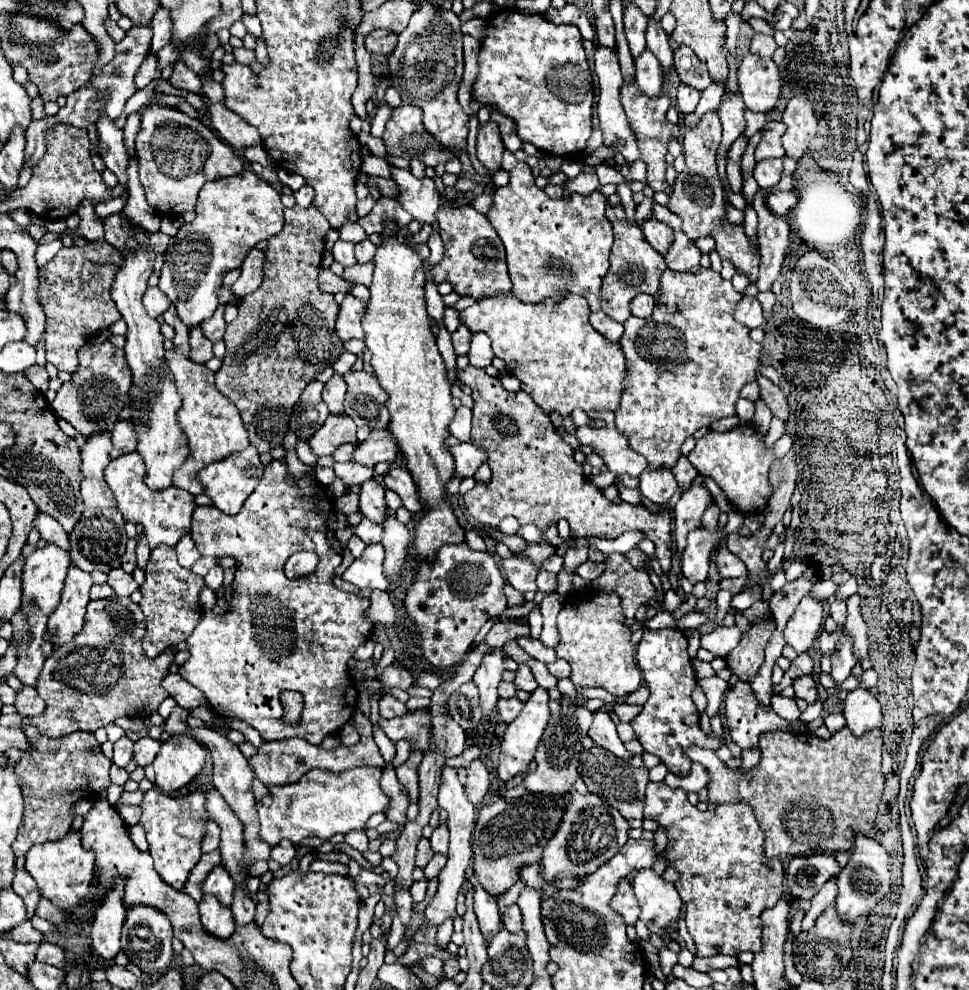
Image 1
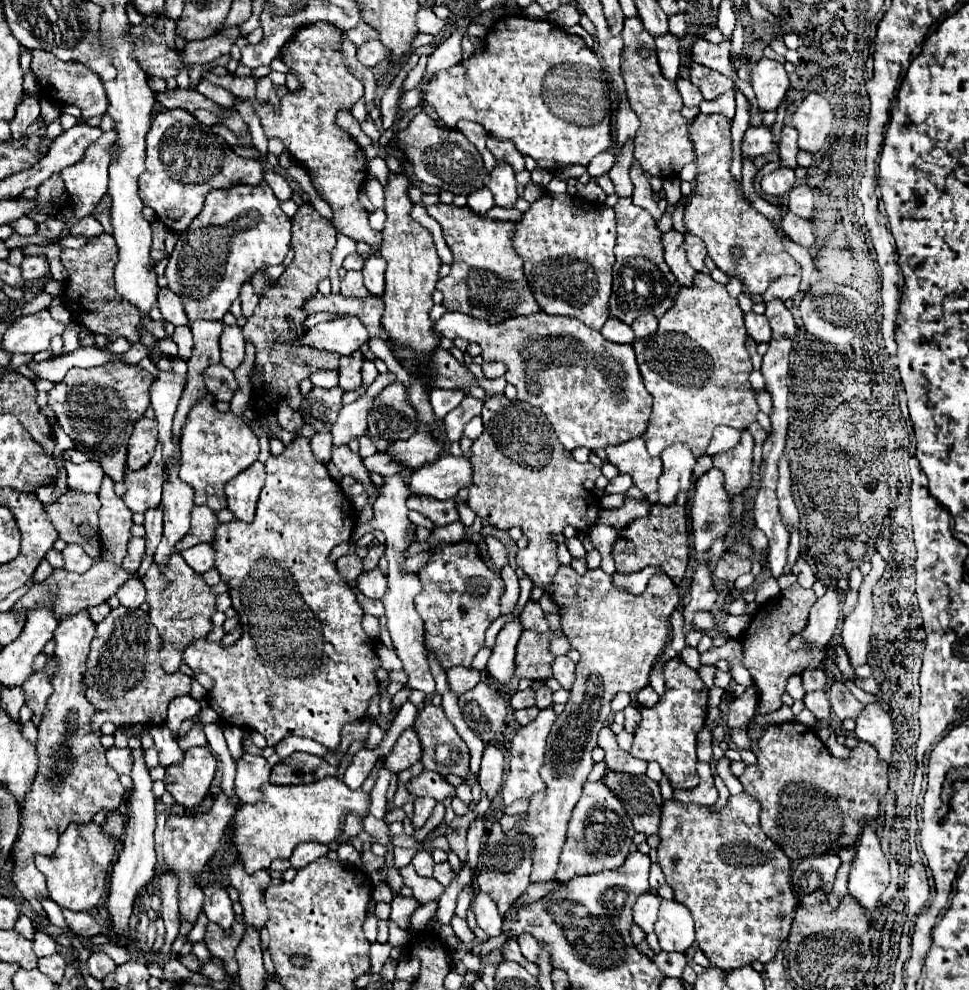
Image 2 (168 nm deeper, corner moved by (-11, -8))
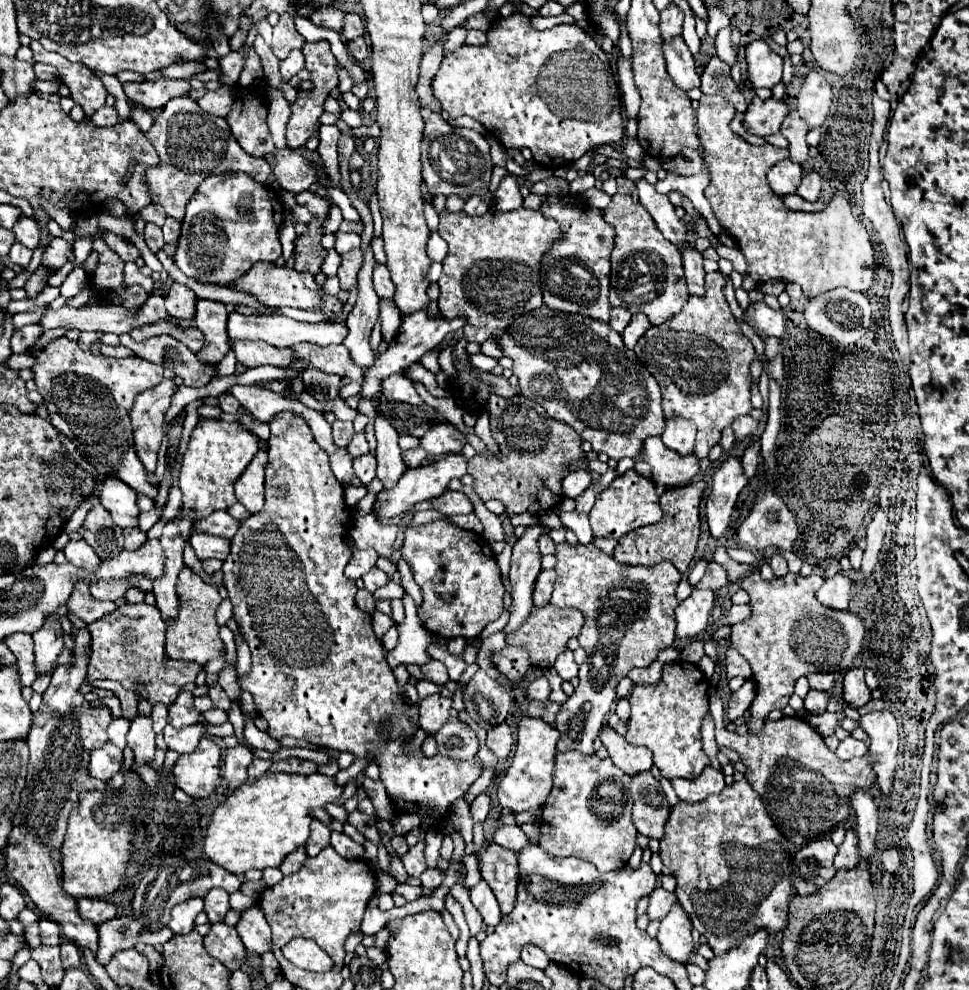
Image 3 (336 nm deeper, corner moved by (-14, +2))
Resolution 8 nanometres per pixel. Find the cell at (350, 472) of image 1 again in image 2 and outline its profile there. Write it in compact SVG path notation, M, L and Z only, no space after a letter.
M375 453L371 457L365 457L363 459L365 467L379 473L379 475L395 475L395 473L403 473L407 469L405 463L401 461L395 461L393 457L385 455L385 453Z

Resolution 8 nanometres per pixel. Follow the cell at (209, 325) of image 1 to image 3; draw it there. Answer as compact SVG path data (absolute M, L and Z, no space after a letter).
M240 341L232 345L232 351L236 353L236 361L244 365L246 369L260 367L260 365L274 365L274 367L286 367L294 357L292 349L278 349L268 343L260 341Z

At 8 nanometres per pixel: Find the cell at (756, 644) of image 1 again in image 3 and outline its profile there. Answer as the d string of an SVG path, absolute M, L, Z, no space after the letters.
M758 571L740 579L740 587L750 595L752 613L746 621L732 625L730 643L748 659L752 679L756 683L756 699L752 701L750 731L762 729L764 719L774 709L784 709L798 677L808 673L836 673L846 671L860 653L864 625L858 615L848 611L832 611L818 603L816 591L824 579L818 573L802 577L788 573L772 581L762 581Z

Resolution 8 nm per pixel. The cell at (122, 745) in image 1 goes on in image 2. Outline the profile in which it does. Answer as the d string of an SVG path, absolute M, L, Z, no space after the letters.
M125 747L125 749L107 749L107 765L111 769L115 769L119 775L129 775L131 773L131 765L133 765L133 759L131 759L131 749Z

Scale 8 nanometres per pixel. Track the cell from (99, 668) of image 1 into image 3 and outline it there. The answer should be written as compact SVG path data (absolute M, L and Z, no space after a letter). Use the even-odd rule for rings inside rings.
M124 603L116 607L114 613L90 623L88 631L92 635L88 679L90 681L96 681L96 679L118 681L124 689L134 691L138 695L138 701L146 699L150 705L164 703L168 707L178 697L180 689L192 683L198 671L202 669L202 665L198 663L172 661L164 655L166 623L162 621L162 615L156 605ZM138 685L142 685L148 691L148 697L142 697L138 693Z

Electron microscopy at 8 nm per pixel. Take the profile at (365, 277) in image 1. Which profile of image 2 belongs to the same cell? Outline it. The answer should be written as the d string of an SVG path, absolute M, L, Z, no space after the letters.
M347 271L341 279L341 295L343 297L367 297L369 291L363 285L361 271Z

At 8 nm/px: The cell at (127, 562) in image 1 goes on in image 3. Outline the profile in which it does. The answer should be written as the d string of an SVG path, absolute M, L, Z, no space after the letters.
M138 527L124 529L124 549L126 551L136 551L146 543L146 533L140 531Z

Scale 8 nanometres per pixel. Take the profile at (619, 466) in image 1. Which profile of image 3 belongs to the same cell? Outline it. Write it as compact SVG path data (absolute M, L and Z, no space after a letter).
M648 437L644 441L640 461L646 461L652 467L652 481L662 487L686 485L698 475L698 457L676 455L676 451L668 449L660 437Z

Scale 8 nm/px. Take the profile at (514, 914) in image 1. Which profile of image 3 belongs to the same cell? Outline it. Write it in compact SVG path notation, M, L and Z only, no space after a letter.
M524 947L522 949L522 961L526 965L538 967L538 969L546 969L548 967L548 957L538 947Z

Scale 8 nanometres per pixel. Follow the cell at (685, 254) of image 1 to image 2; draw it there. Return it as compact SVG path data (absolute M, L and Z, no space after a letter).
M685 235L685 251L687 251L687 257L689 257L689 263L695 271L701 271L705 265L703 265L703 259L707 255L705 251L705 245L699 237L695 235Z

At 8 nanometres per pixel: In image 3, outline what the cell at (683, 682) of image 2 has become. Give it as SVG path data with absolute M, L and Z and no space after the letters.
M676 661L676 663L666 663L662 671L662 681L652 687L652 685L636 685L628 697L632 705L632 715L628 719L628 733L626 741L632 745L644 745L654 753L654 765L662 771L662 777L666 779L696 779L702 769L710 763L706 753L702 751L700 743L700 723L704 715L708 713L708 679L704 673L698 669L698 665L688 663L688 661Z

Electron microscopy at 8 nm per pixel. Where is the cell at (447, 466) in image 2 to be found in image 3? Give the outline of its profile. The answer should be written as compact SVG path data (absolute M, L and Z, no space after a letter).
M450 453L450 455L444 455L444 457L436 459L434 463L428 463L428 465L416 467L416 469L406 469L406 473L400 477L400 481L398 481L398 485L394 489L382 489L378 493L378 499L374 503L376 517L378 519L394 517L394 515L400 515L404 511L408 511L410 505L414 505L418 501L440 497L448 489L450 479L454 479L454 477L460 479L466 473L466 467L468 467L468 461L466 461L466 457L462 453Z

